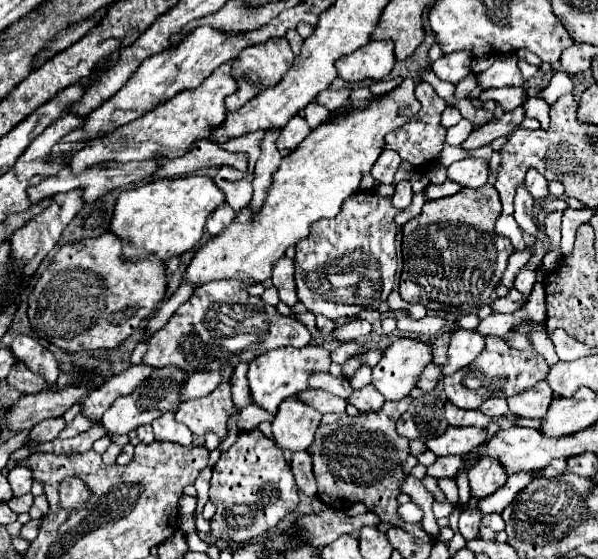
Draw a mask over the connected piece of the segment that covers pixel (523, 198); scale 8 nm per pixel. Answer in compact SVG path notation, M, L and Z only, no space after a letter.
M519 185L517 193L515 193L515 221L529 235L536 235L539 231L532 216L533 208L533 197L527 193L525 185Z

